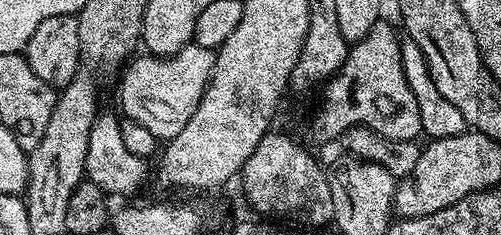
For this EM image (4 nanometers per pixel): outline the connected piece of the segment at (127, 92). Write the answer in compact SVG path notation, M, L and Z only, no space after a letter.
M192 42L172 56L142 55L136 55L122 69L119 104L130 123L145 127L157 140L166 142L185 128L193 110L197 110L215 65L215 52Z

